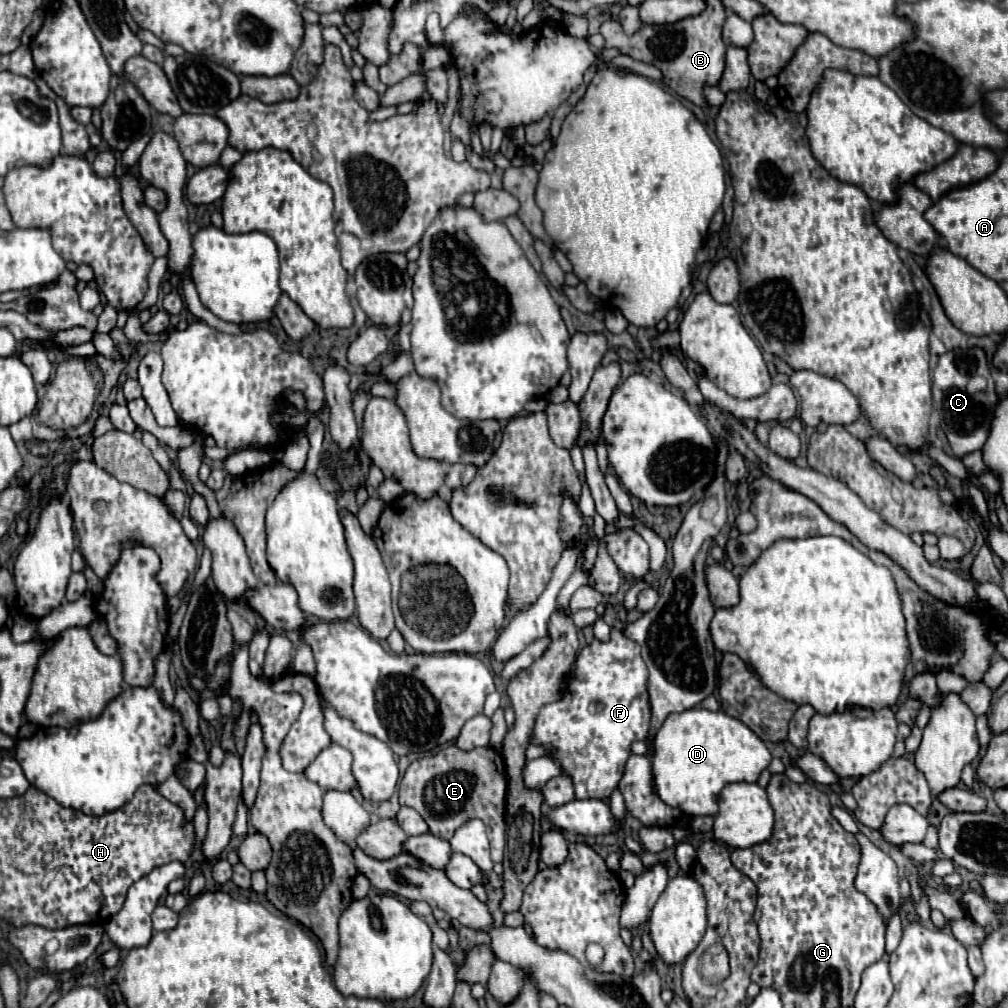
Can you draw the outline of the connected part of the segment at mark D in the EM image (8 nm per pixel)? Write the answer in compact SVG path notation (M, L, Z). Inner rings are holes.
M693 707L671 713L655 735L653 775L663 803L681 809L689 817L717 813L717 799L727 783L755 783L771 763L765 743L739 719L723 711Z

